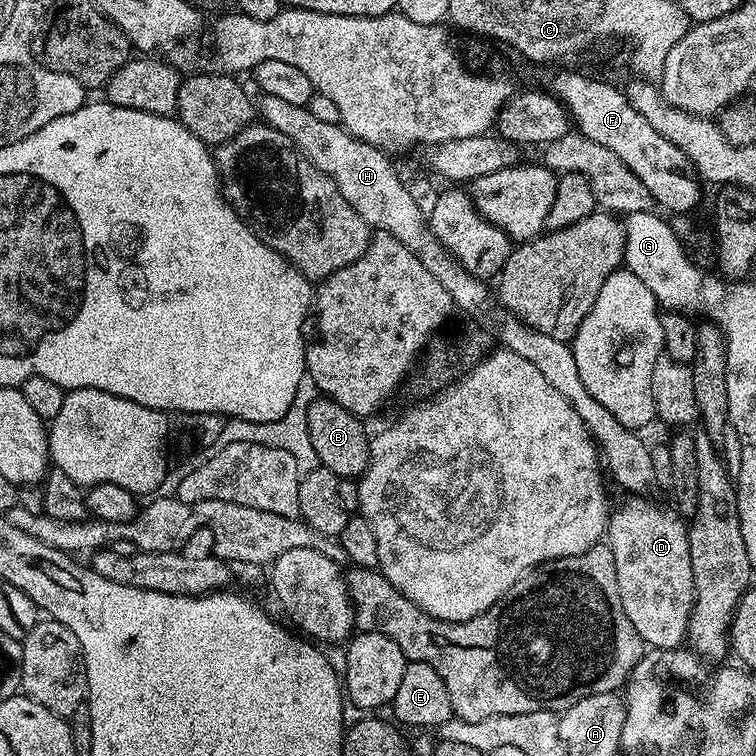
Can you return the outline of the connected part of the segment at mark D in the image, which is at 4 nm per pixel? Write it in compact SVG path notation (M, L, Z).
M632 494L627 497L629 500L621 506L620 512L613 511L608 517L606 529L606 543L608 549L614 554L614 570L618 578L618 594L622 598L622 610L626 610L626 618L630 618L630 626L638 630L638 634L644 639L648 648L679 648L685 643L688 635L688 623L692 613L692 603L694 602L694 570L690 570L690 542L688 541L688 524L675 511L667 512L664 508L659 508L649 497L644 494Z

